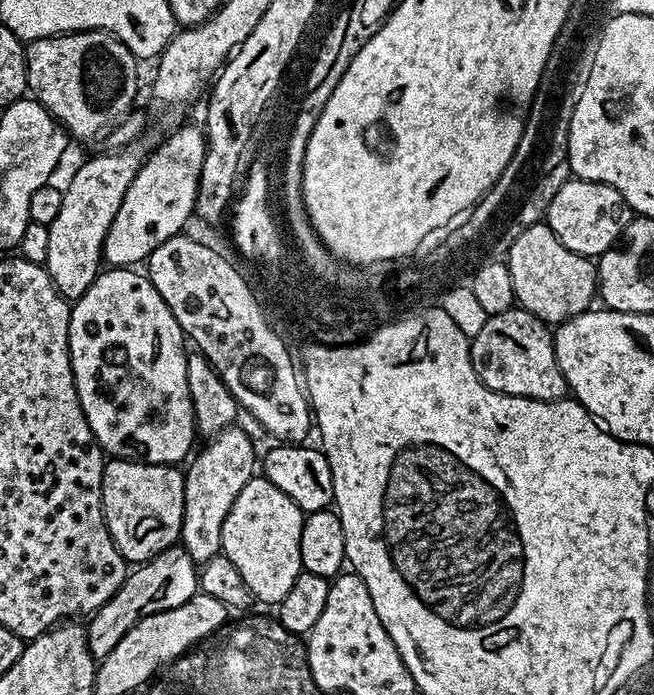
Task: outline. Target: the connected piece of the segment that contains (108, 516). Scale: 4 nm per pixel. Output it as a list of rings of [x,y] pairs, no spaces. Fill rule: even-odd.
[[[109,459],[102,474],[104,521],[125,561],[143,562],[162,554],[180,539],[184,517],[184,472],[170,464]]]

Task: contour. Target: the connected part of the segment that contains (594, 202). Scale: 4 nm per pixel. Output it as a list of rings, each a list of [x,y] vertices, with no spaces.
[[[570,179],[550,202],[546,223],[548,228],[570,250],[579,256],[599,258],[603,252],[617,247],[627,227],[632,223],[634,213],[618,190],[608,184],[589,180]]]

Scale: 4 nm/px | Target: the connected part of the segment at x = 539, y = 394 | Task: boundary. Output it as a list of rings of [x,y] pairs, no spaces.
[[[519,306],[507,308],[502,314],[489,316],[486,326],[482,326],[477,336],[471,337],[472,365],[482,383],[495,392],[531,400],[563,400],[569,395],[568,383],[558,366],[552,338],[553,333],[545,321]]]

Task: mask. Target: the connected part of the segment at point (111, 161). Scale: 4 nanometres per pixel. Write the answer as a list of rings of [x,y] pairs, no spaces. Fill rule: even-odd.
[[[124,146],[105,156],[96,156],[73,174],[68,185],[63,185],[62,210],[58,210],[58,218],[48,225],[50,246],[43,266],[50,274],[52,285],[69,302],[86,294],[102,271],[104,239],[118,214],[118,206],[122,206],[122,198],[126,198],[126,190],[130,190],[130,182],[134,182],[146,159],[145,153],[138,149]]]

